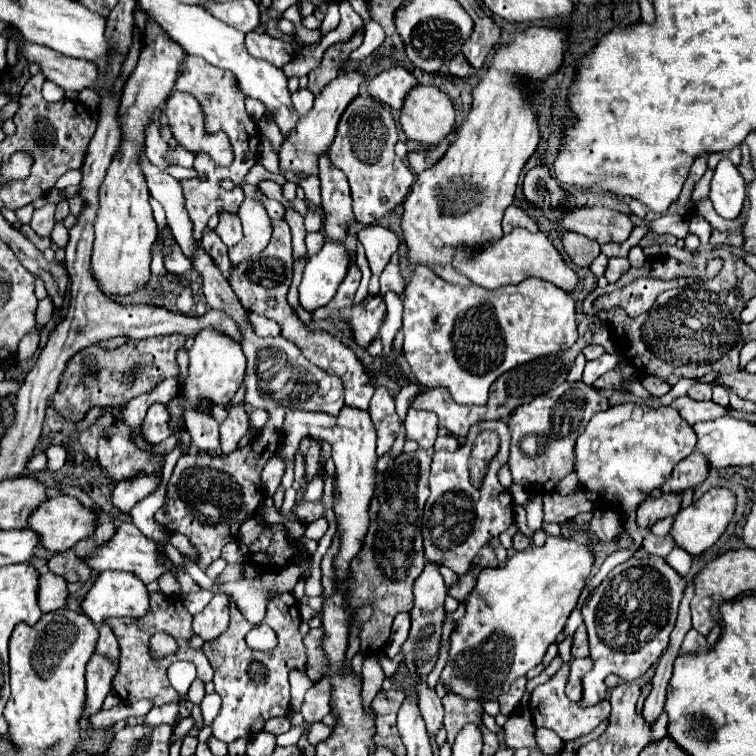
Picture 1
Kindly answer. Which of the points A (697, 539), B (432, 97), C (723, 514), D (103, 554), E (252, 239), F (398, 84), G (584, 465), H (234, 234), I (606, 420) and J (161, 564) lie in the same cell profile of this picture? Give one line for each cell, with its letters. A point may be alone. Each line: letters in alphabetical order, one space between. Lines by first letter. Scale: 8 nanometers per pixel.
A C
B
D J
E
F
G I
H

